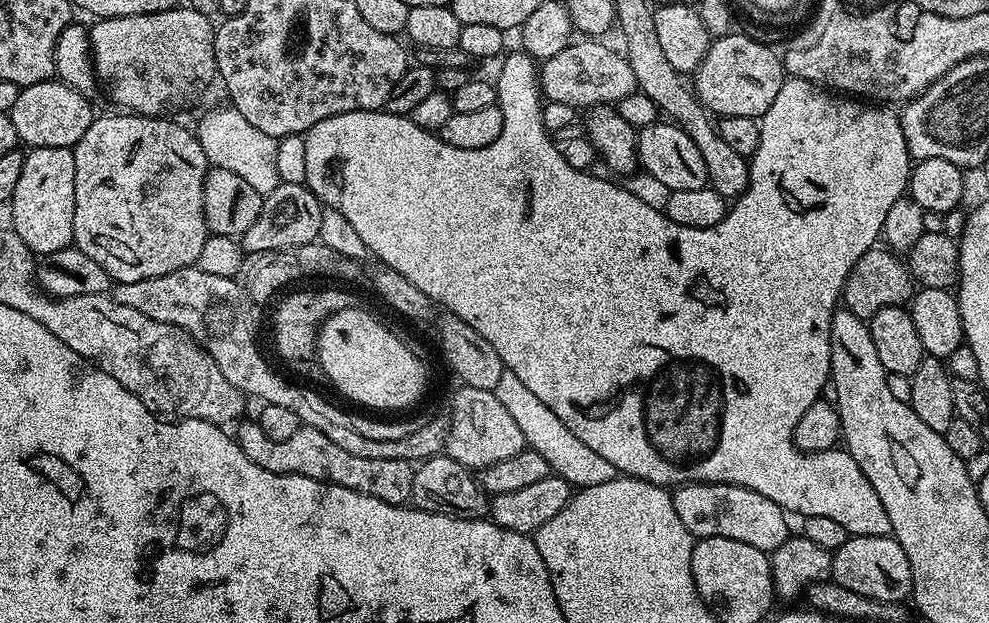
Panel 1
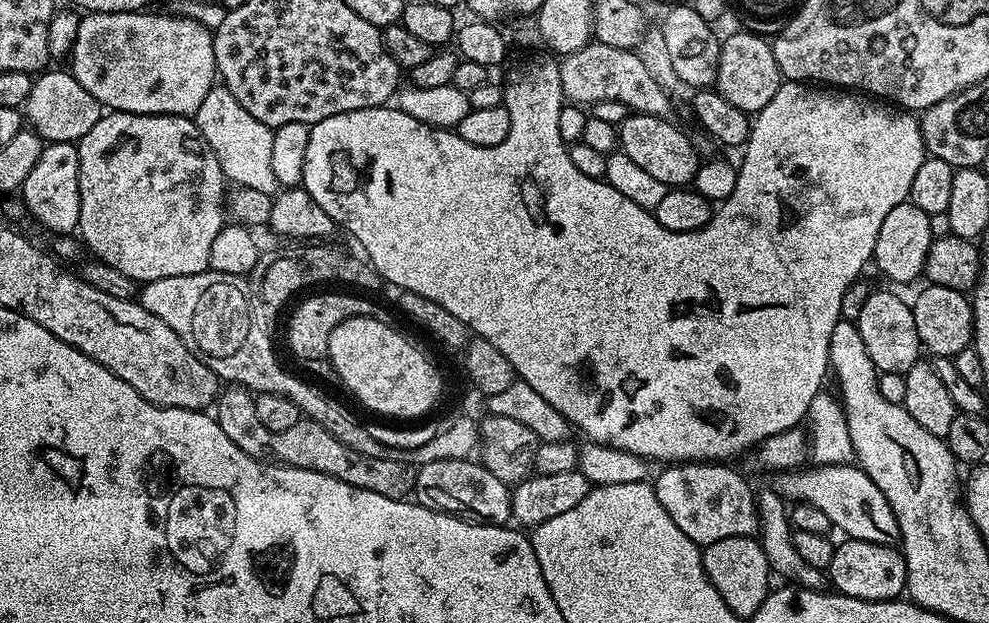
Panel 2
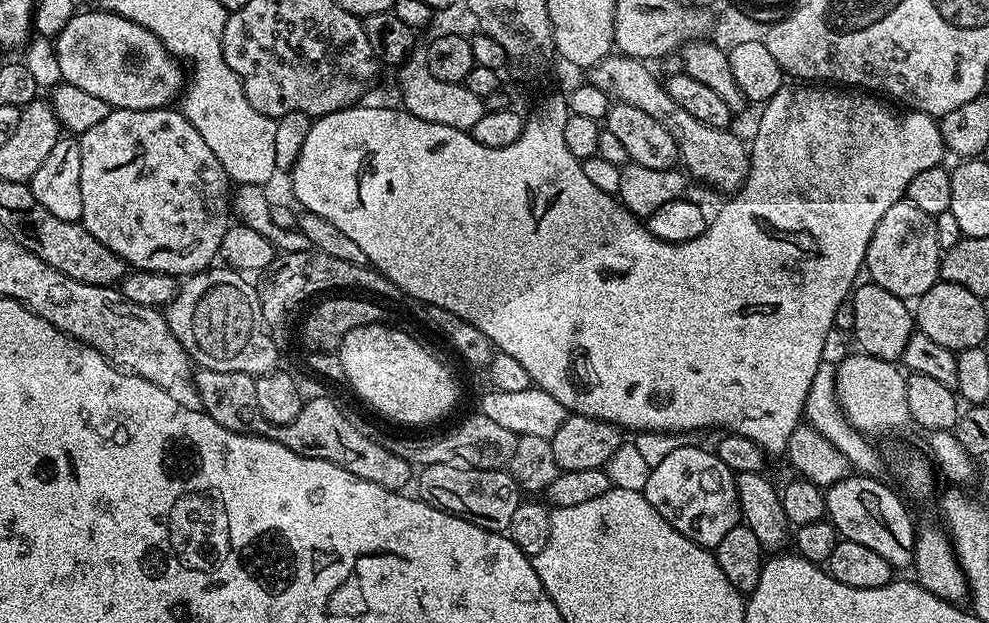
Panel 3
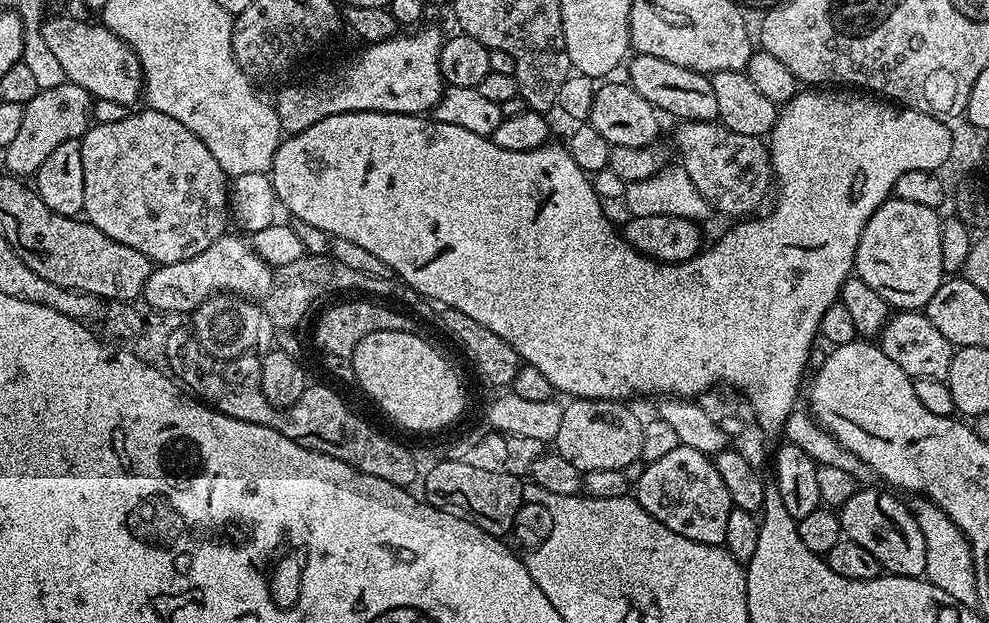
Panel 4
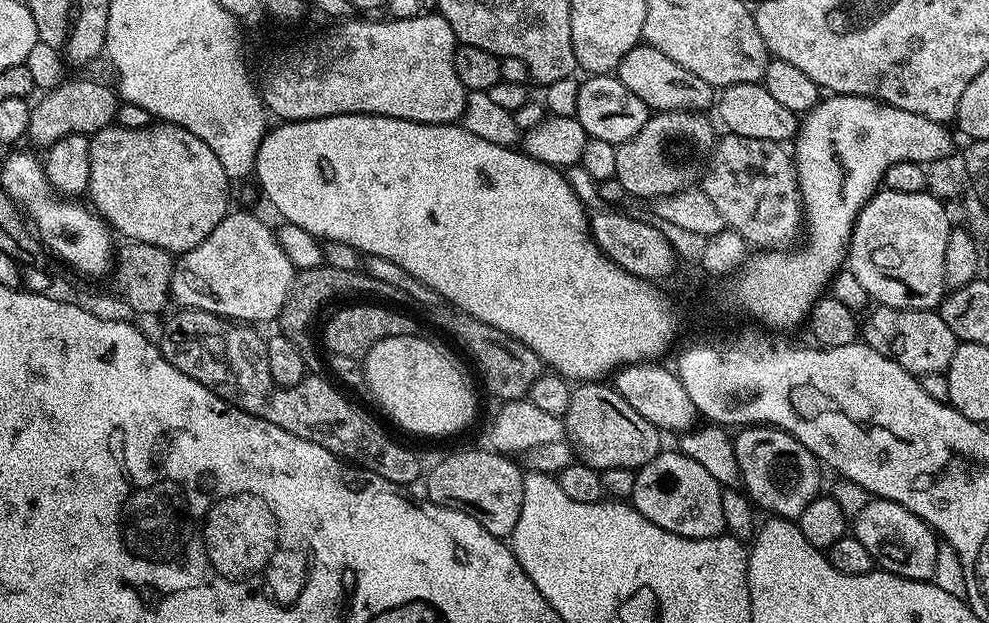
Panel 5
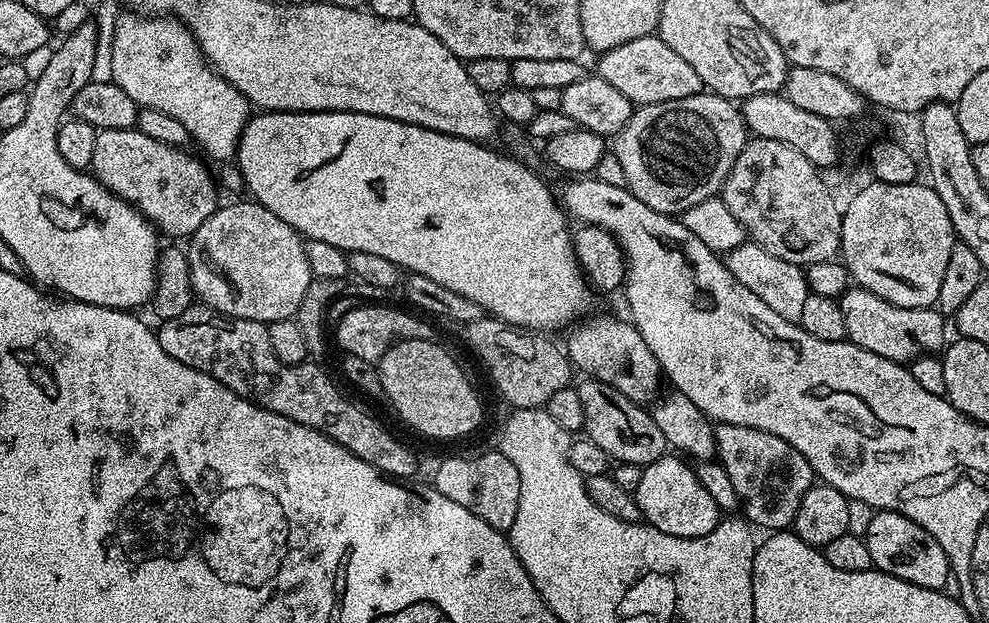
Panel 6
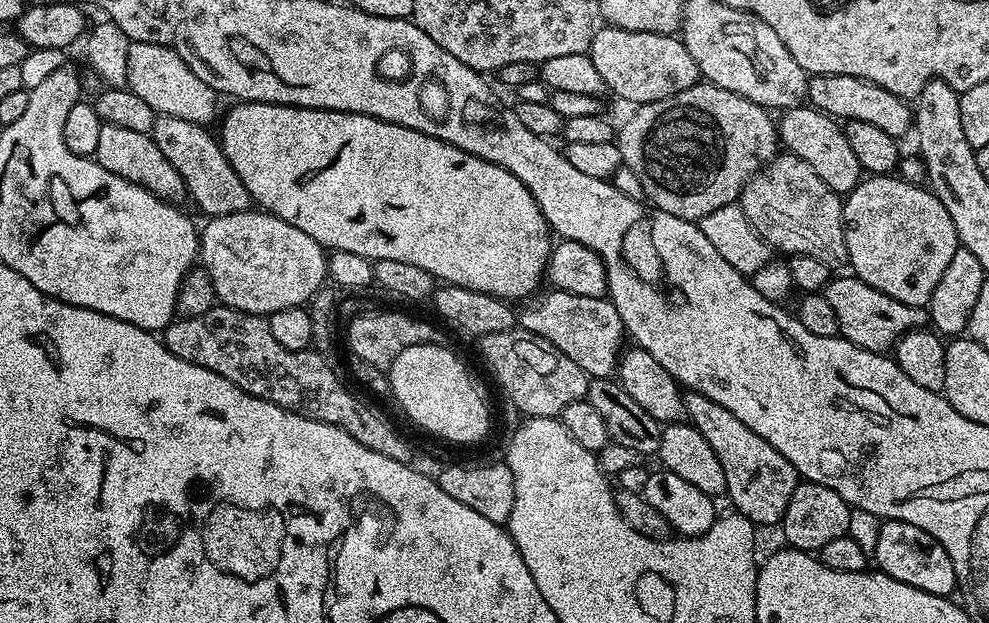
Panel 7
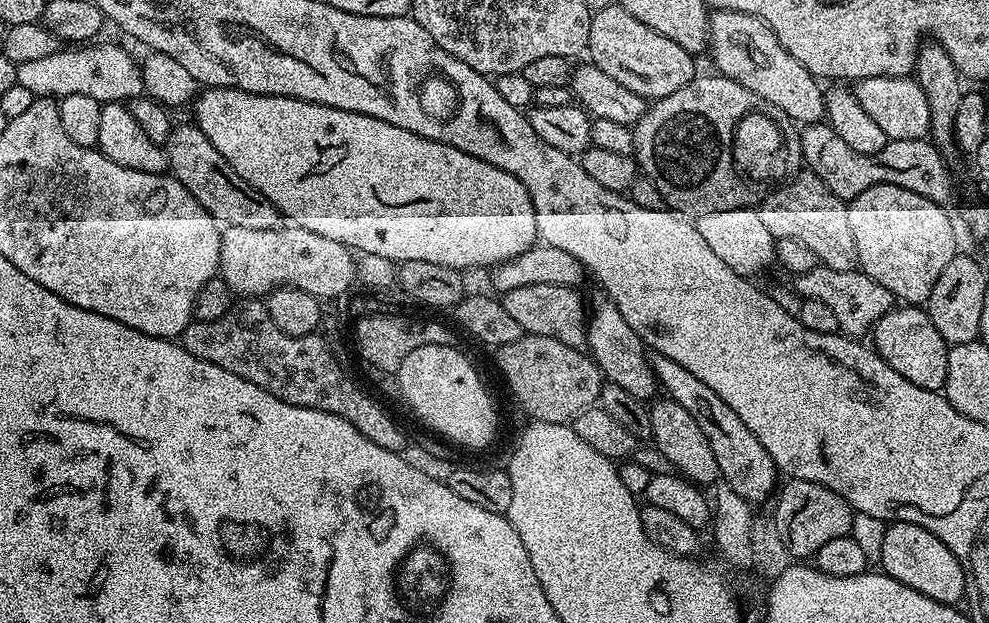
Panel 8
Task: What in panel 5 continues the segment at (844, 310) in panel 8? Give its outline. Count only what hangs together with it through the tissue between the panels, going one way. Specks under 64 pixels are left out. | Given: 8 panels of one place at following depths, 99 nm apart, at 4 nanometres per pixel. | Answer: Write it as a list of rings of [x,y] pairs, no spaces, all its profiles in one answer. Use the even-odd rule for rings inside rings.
[[[883,306],[873,307],[863,317],[862,340],[870,346],[870,350],[878,350],[878,354],[882,354],[882,358],[890,358],[890,362],[898,362],[902,370],[912,373],[916,378],[935,372],[947,373],[950,358],[954,358],[958,343],[954,330],[950,330],[950,326],[942,322],[939,311]]]

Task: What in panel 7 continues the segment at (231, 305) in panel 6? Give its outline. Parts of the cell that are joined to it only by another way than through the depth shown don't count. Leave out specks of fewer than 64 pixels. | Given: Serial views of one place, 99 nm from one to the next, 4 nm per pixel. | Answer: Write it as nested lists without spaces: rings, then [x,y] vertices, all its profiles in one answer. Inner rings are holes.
[[[251,208],[211,217],[200,232],[201,265],[210,274],[216,297],[221,305],[242,313],[252,313],[265,318],[278,310],[303,307],[313,294],[327,281],[327,253],[320,243],[308,234],[302,234],[296,226],[291,226],[280,216]]]

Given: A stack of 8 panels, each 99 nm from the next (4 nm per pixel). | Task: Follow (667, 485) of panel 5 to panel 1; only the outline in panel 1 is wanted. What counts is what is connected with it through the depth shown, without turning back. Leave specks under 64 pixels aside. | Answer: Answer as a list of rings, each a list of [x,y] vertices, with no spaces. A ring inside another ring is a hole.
[[[682,484],[672,492],[674,510],[682,518],[682,526],[690,530],[694,538],[734,538],[734,542],[746,542],[758,546],[758,550],[771,553],[790,535],[789,517],[770,498],[762,498],[754,490],[746,490],[733,484]]]

